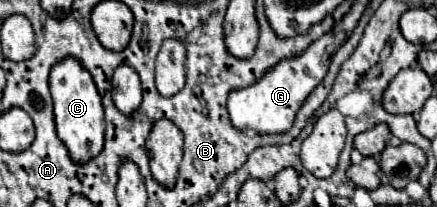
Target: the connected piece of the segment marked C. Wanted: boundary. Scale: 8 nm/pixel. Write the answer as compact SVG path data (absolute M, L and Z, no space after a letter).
M65 58L65 62L59 62L57 66L51 68L49 88L55 106L55 126L59 140L67 146L73 162L77 164L89 162L103 150L103 132L105 132L105 114L101 106L101 96L97 92L97 86L93 84L91 74L75 58Z

